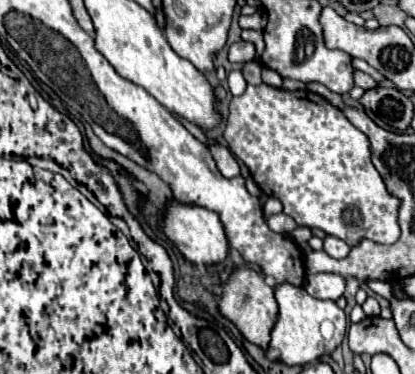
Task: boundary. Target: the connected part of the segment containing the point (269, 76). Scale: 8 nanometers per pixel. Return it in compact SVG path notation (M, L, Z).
M262 66L261 75L262 75L262 81L264 83L273 86L275 88L282 88L282 82L283 82L282 78L274 70L266 66Z

